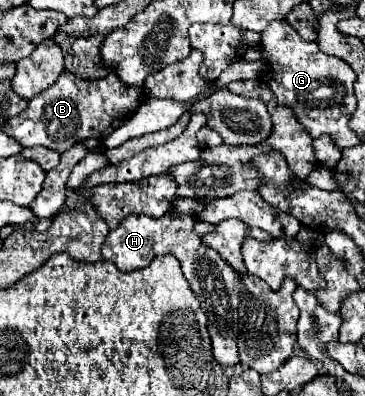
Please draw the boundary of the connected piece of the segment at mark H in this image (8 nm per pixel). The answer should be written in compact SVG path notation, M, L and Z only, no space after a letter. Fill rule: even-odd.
M166 213L158 219L152 219L148 215L128 215L120 221L120 225L114 231L106 235L102 255L104 259L112 261L120 271L142 269L150 265L152 257L158 255L174 255L180 261L184 277L188 279L190 289L200 301L202 311L208 315L208 331L212 337L212 351L216 361L222 367L238 365L238 305L244 287L240 275L218 255L218 251L206 247L200 241L200 235L194 233L194 219L190 215Z

